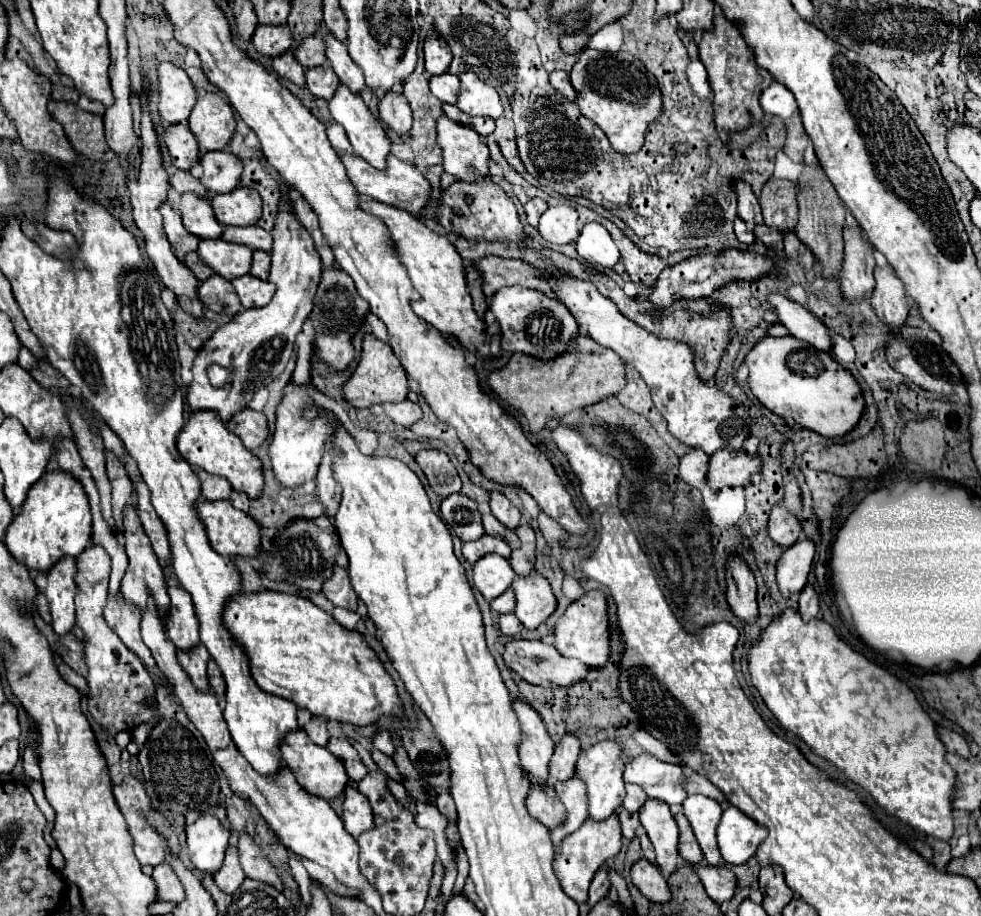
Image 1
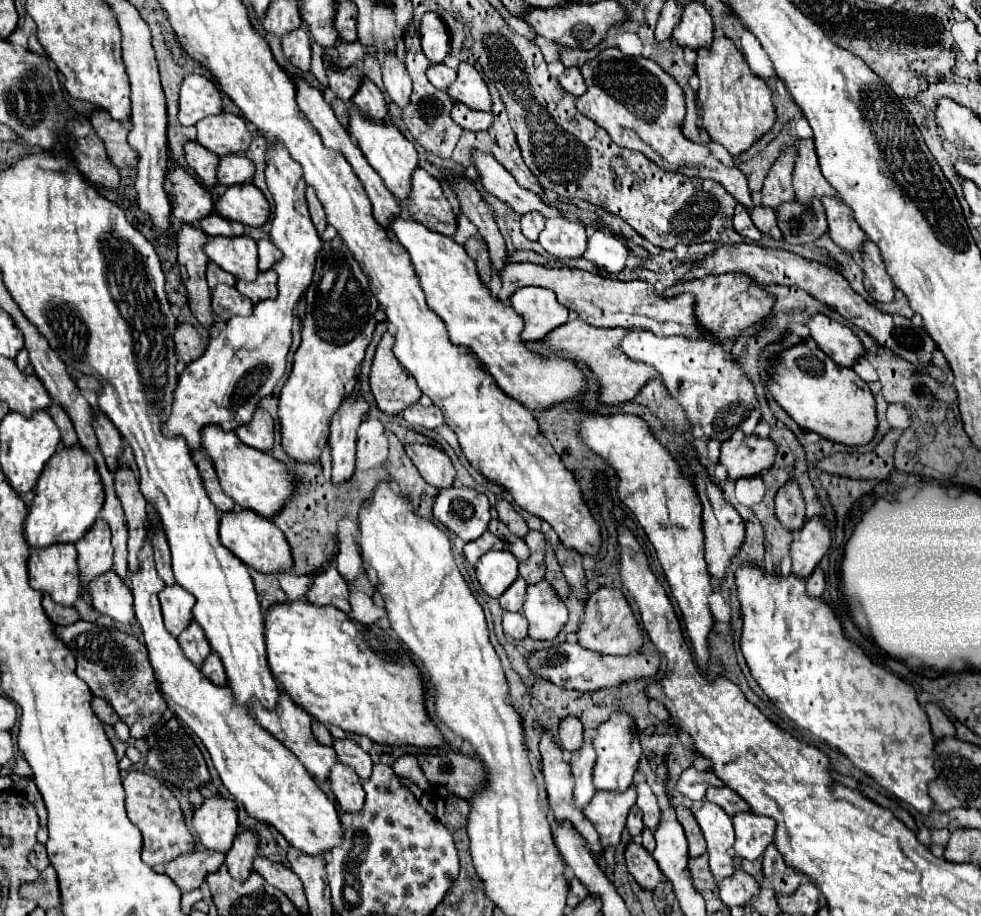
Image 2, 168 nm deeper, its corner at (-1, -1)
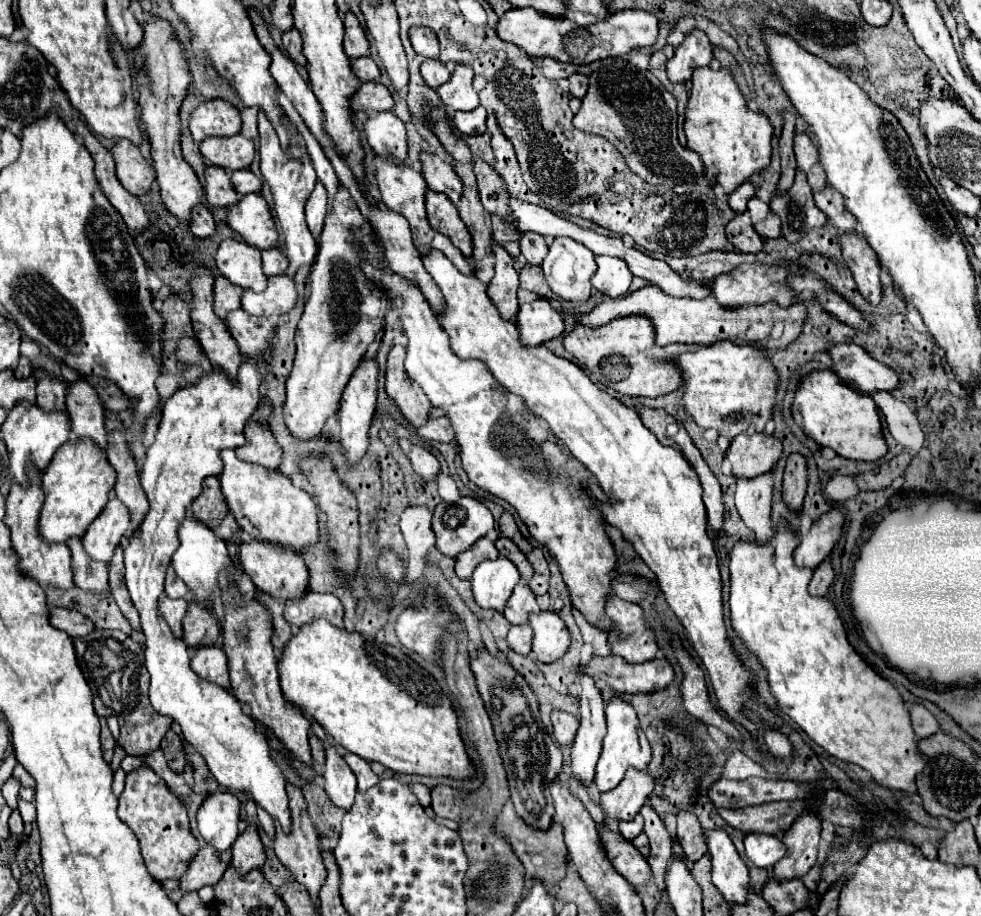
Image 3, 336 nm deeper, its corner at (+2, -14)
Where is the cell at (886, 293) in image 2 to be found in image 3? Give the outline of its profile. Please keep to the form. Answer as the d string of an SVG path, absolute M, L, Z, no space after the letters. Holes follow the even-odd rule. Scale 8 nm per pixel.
M856 232L840 236L840 246L842 246L844 262L852 270L852 276L854 276L854 280L858 284L858 292L872 306L880 304L880 300L882 300L882 284L880 284L880 264L878 264L876 252Z

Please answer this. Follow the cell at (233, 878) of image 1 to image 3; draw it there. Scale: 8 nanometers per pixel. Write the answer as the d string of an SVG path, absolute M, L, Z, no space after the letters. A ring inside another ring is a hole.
M246 826L246 830L238 836L232 846L232 862L230 866L238 870L240 876L246 876L250 870L262 868L266 860L264 846L260 842L256 826Z

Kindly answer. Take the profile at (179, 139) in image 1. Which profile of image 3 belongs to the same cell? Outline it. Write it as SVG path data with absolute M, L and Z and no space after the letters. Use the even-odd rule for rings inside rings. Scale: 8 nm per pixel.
M206 166L204 170L204 192L206 192L206 202L210 206L232 206L238 202L238 194L232 188L232 182L226 174L224 168L216 166Z

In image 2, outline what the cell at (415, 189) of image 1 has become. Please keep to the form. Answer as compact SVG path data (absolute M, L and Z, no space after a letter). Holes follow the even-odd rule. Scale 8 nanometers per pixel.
M417 169L411 179L411 187L411 197L401 201L401 207L407 209L413 219L423 223L427 229L453 237L457 221L439 179L423 169Z

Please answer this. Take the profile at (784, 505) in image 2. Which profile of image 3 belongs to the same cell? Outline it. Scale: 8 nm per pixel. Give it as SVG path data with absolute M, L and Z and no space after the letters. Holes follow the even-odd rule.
M790 454L786 470L784 470L784 486L782 486L782 496L784 496L784 502L788 504L790 510L794 510L794 512L802 510L806 484L808 484L808 476L806 476L804 456Z

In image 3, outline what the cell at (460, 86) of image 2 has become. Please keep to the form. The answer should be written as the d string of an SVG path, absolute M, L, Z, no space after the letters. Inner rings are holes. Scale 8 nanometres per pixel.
M456 64L456 70L454 70L452 78L436 90L438 96L442 98L442 102L452 112L456 112L456 110L464 110L464 112L474 110L480 104L478 94L472 88L472 78L474 78L472 68L468 68L464 64Z

